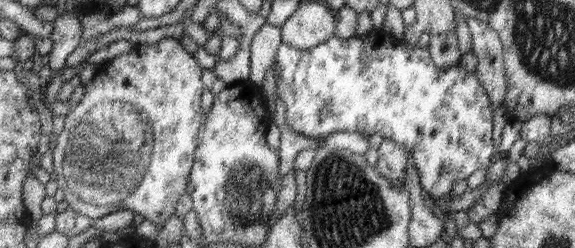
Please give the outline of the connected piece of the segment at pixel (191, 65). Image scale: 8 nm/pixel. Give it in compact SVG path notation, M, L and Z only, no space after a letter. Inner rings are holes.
M172 37L162 38L150 45L137 44L127 54L119 55L98 67L95 76L85 85L85 93L78 104L70 106L69 113L65 115L63 131L57 136L53 151L54 172L53 178L58 182L58 188L65 193L65 200L69 209L79 212L91 219L102 218L112 213L131 210L134 214L142 216L145 221L149 220L160 231L166 224L167 219L175 213L179 199L185 194L185 186L188 184L189 173L193 166L193 154L197 148L197 132L203 124L203 108L201 108L201 68L197 61L181 44L179 39Z

